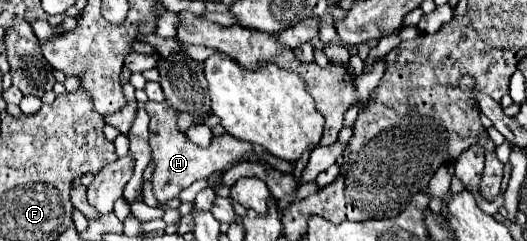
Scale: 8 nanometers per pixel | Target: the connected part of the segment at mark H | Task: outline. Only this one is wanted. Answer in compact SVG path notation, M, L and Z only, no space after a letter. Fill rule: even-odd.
M148 101L144 106L147 114L150 117L149 122L149 145L152 150L152 163L156 165L154 167L154 175L152 175L152 185L154 185L154 195L160 203L166 203L174 197L178 197L178 193L182 189L186 189L188 185L192 185L194 181L198 179L206 179L210 177L212 173L218 173L218 171L226 171L230 165L234 165L236 161L248 157L248 161L270 161L270 165L274 169L280 169L282 173L294 173L294 167L288 163L288 161L282 161L274 155L266 157L266 155L260 155L256 157L252 153L252 145L246 143L246 141L240 141L240 139L234 139L232 135L222 135L222 137L214 137L212 139L212 145L202 149L198 145L194 145L186 131L178 129L178 113L172 105L168 105L166 101L162 103L154 103L154 101Z

